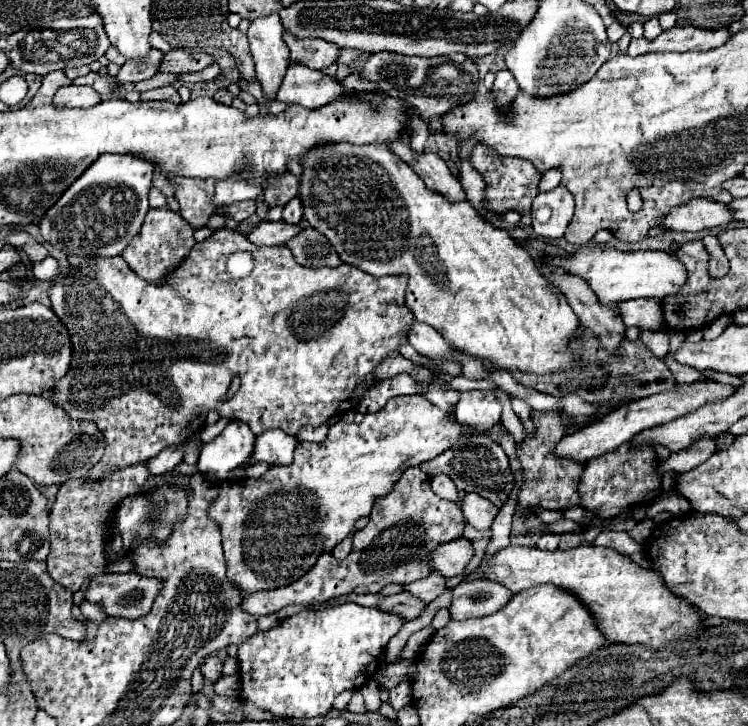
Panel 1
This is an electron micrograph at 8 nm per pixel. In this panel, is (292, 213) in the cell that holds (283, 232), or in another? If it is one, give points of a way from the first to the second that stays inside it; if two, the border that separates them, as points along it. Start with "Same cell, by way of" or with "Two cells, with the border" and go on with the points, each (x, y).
Two cells, with the border (281, 220), (285, 221), (287, 224), (290, 225), (304, 223)

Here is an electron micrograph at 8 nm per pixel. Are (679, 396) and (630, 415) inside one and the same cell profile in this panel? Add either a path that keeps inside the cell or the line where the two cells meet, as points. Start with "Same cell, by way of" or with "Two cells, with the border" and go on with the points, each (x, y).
Same cell, by way of (640, 416)

